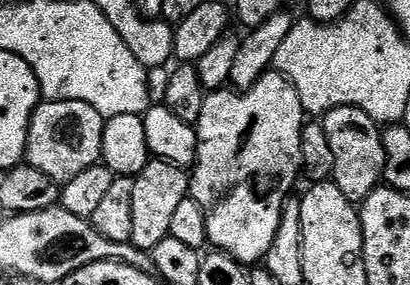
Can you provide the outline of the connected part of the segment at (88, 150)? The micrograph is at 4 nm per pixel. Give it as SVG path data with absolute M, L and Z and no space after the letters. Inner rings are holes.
M43 101L34 110L30 122L25 162L53 183L61 185L72 181L72 177L84 173L84 169L99 166L105 124L103 115L92 109L92 105L84 105L84 101Z

